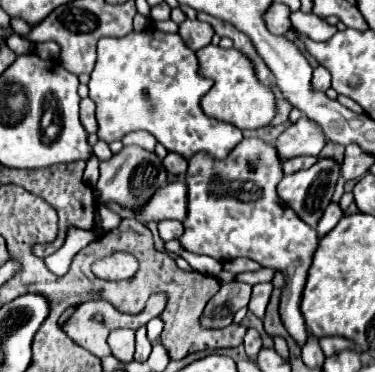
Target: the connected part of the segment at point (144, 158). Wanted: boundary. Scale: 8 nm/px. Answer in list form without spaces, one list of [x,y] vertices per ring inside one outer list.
[[[132,145],[132,147],[124,147],[108,161],[100,163],[100,179],[96,183],[96,191],[102,203],[116,201],[124,207],[142,207],[150,199],[150,195],[154,195],[166,183],[168,183],[168,173],[162,161],[156,157],[156,153]]]

